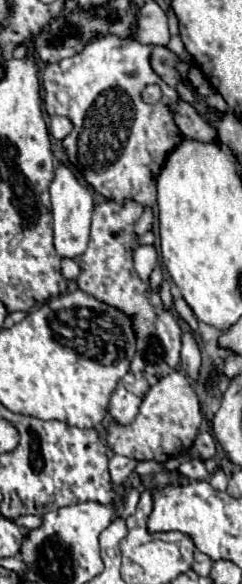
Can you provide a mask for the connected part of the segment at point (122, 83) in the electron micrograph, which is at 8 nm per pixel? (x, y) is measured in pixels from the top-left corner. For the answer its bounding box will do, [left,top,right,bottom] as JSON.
[42,35,182,207]

